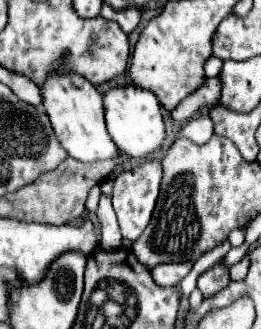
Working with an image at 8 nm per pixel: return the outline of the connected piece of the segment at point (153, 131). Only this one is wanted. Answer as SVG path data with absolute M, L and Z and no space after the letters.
M122 86L122 88L110 88L104 94L104 110L106 110L106 126L108 134L118 146L120 152L124 152L130 158L142 160L148 158L154 150L160 148L166 136L166 126L162 120L160 104L156 96L148 90L140 90L134 86Z

